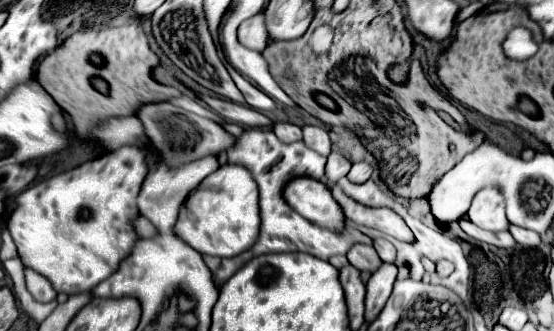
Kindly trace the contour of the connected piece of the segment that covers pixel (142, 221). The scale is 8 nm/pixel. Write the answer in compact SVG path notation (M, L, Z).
M137 215L137 219L133 221L133 227L135 227L135 233L145 239L145 237L153 237L155 235L155 227L149 223L149 219L145 219L143 215Z

